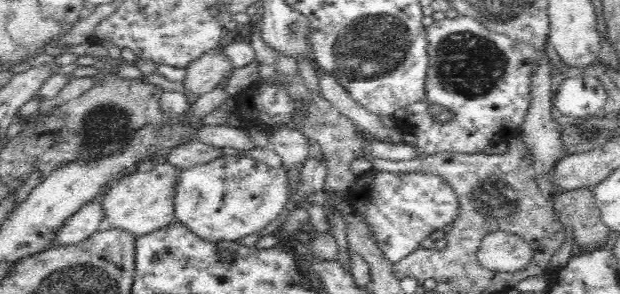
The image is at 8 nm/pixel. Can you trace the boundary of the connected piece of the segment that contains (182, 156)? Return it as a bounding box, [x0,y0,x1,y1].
[166,140,223,169]

